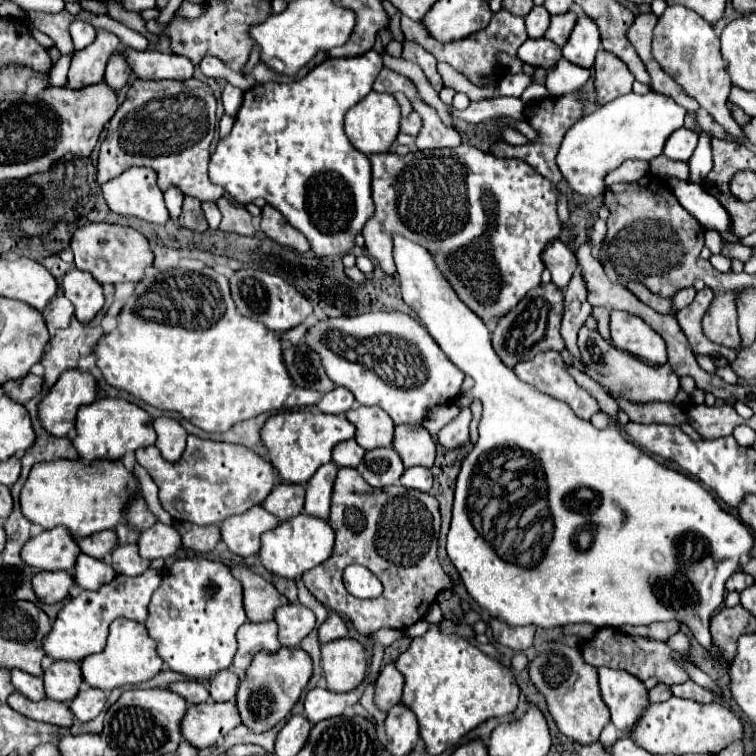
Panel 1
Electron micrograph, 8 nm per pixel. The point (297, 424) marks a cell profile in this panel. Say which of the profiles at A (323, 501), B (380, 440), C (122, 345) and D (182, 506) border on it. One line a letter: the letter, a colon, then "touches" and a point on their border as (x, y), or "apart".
A: touches (316, 471)
B: touches (350, 423)
C: touches (293, 409)
D: touches (274, 469)

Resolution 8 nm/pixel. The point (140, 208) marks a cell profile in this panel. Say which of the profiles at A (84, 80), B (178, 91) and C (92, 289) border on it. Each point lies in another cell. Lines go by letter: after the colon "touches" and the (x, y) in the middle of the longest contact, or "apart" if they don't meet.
A: apart
B: touches (139, 166)
C: apart

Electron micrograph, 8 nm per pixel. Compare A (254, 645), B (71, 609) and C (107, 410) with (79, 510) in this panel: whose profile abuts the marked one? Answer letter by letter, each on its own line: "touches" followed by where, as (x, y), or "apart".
A: apart
B: apart
C: touches (99, 459)

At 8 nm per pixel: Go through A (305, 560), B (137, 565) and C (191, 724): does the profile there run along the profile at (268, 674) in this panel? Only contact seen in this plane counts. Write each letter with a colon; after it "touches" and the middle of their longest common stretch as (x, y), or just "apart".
A: apart
B: apart
C: touches (237, 711)

